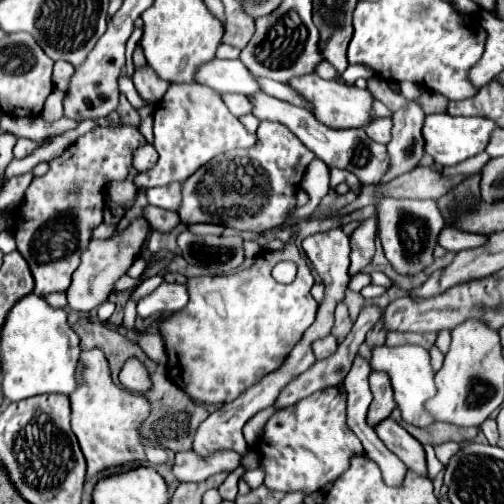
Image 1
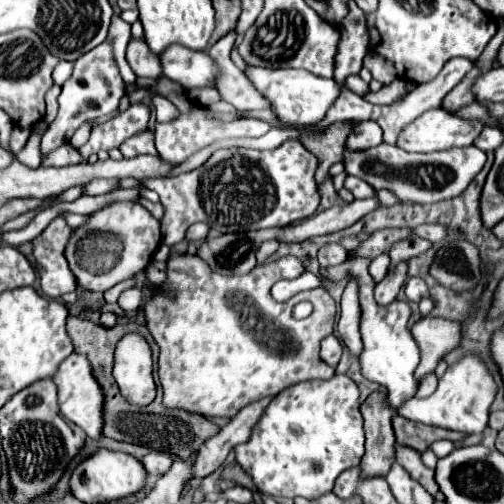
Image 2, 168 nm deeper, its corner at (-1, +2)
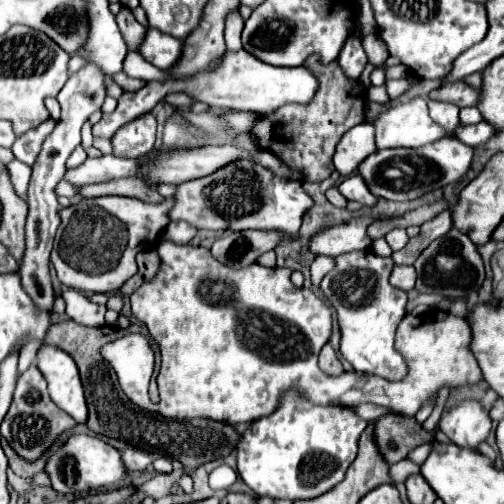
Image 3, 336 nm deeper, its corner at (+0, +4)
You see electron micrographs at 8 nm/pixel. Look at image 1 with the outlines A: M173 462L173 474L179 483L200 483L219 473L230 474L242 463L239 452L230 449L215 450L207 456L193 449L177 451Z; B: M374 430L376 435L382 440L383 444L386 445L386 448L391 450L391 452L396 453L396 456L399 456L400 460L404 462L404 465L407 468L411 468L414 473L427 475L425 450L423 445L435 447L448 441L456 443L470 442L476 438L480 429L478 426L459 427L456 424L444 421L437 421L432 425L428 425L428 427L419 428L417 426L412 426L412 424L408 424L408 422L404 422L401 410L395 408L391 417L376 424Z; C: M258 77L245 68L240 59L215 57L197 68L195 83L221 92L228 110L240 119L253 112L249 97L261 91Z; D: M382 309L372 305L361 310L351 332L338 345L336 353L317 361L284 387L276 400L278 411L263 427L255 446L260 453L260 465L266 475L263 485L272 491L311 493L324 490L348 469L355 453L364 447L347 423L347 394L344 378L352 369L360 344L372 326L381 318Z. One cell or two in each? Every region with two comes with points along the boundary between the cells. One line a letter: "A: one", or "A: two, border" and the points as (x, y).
A: one
B: two, border (391, 416), (407, 429), (423, 444)
C: two, border (222, 94), (227, 92), (243, 93), (248, 97)
D: two, border (342, 384), (323, 387), (291, 405), (278, 409)

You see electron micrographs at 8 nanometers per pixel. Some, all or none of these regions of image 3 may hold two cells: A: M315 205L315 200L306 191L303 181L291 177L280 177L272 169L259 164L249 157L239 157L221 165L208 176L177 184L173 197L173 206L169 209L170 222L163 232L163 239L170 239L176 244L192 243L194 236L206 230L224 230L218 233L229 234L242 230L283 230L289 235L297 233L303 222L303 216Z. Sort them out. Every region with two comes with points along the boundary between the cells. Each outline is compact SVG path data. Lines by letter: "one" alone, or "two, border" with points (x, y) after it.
A: two, border (171, 222), (182, 220), (195, 226), (200, 231)

